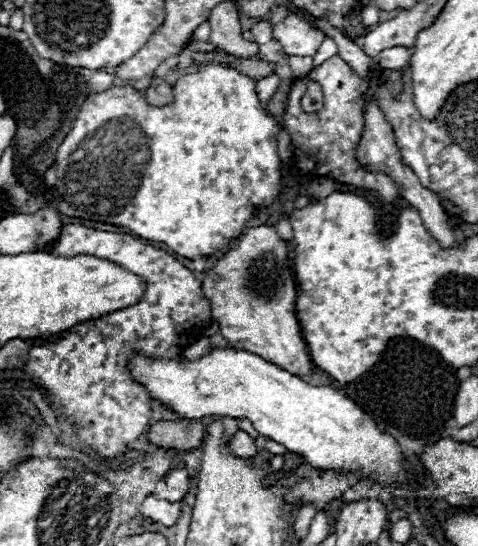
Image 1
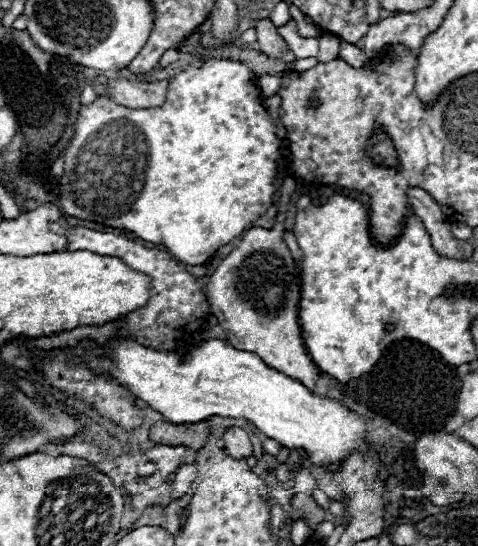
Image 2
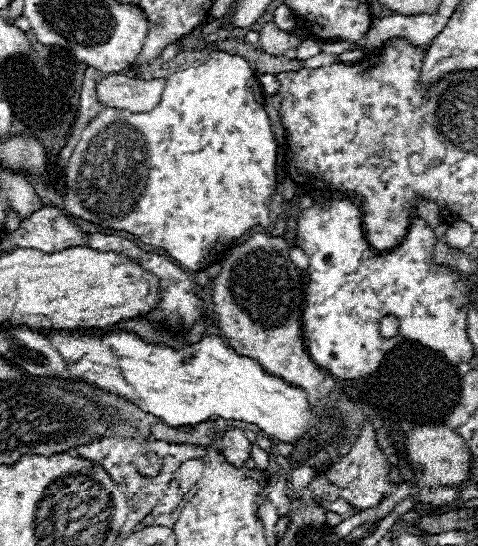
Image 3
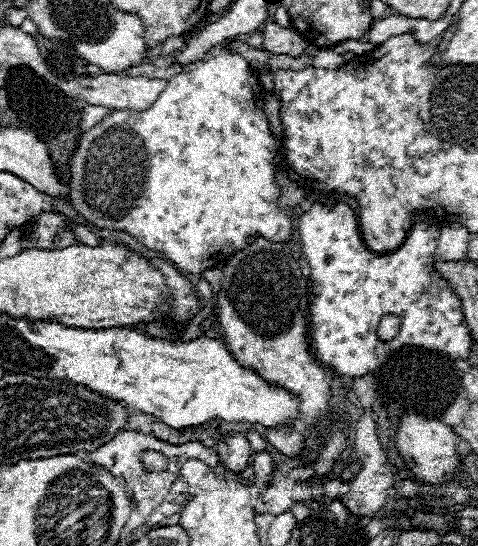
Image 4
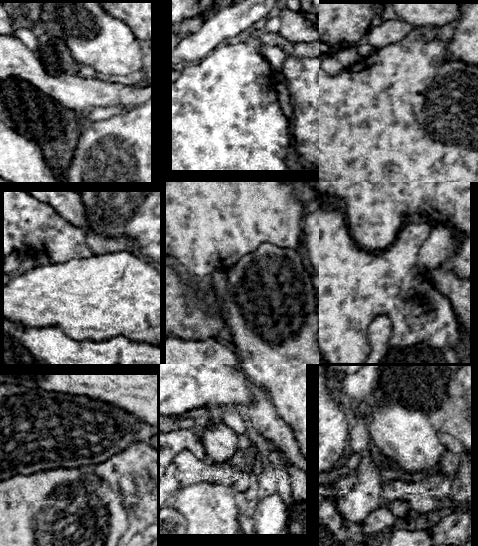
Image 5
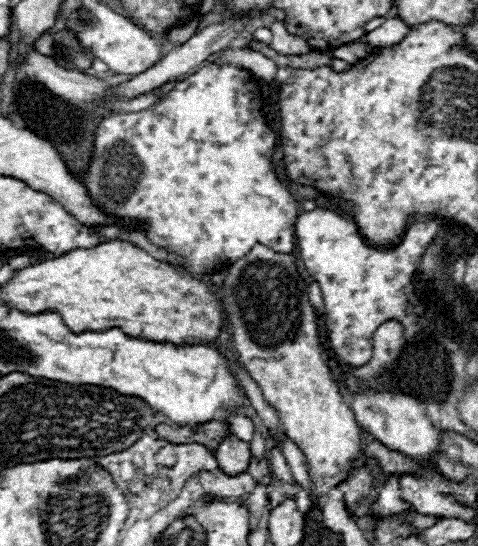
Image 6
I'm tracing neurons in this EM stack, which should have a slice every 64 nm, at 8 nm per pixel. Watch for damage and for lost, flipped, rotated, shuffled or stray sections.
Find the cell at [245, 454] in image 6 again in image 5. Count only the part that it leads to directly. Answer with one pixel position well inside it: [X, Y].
[220, 442]

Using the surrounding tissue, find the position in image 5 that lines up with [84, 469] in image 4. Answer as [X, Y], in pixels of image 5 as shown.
[82, 479]

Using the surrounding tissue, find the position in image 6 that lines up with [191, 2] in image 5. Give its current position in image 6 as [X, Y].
[178, 14]

